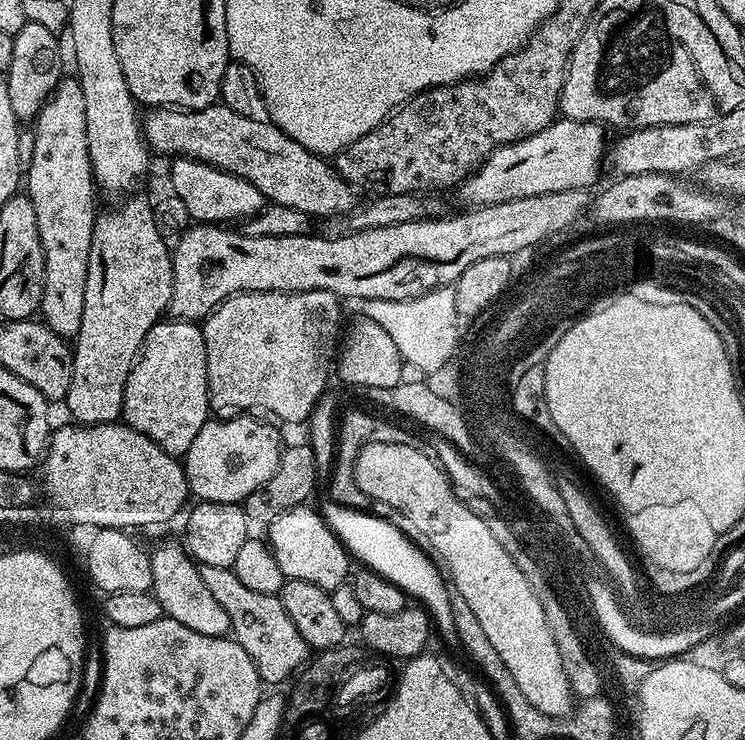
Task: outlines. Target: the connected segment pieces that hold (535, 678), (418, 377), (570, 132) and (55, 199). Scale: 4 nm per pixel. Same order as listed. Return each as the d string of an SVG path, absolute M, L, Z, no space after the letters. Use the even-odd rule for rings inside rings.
M373 440L365 444L356 455L354 479L362 494L366 494L371 500L386 502L386 506L394 506L394 510L406 514L406 518L412 519L426 533L426 538L430 538L431 544L446 561L452 575L451 583L458 590L458 594L466 598L466 606L474 610L474 618L478 618L490 646L494 646L498 658L506 662L506 670L510 670L514 682L518 682L518 690L526 694L526 702L530 702L530 706L547 716L565 717L572 712L574 693L566 678L566 670L562 666L554 634L550 634L542 602L538 602L530 582L526 582L526 574L518 570L514 558L510 558L505 548L498 546L498 538L490 534L490 526L486 526L484 517L456 497L457 489L441 465L432 456L428 457L422 449L415 448L412 442Z
M450 286L436 288L432 292L422 294L413 300L369 300L367 301L366 316L373 319L386 333L390 334L392 341L401 351L404 365L402 366L402 383L418 383L423 381L426 376L426 370L422 366L414 366L410 362L410 354L424 354L426 344L440 344L440 352L444 354L450 346L457 344L452 341L452 330L448 328L448 308L450 308Z
M557 118L550 126L546 126L538 134L534 134L525 140L519 140L513 144L503 144L501 148L495 148L484 163L459 185L458 193L472 206L487 206L489 204L501 204L510 202L514 198L530 198L547 192L558 190L574 190L582 188L591 189L591 184L600 176L600 167L606 164L606 144L604 148L605 129L594 122L582 122L581 120L569 120Z
M62 78L48 95L48 101L36 115L32 128L32 157L26 160L26 195L34 206L34 218L38 218L38 238L44 255L44 289L38 309L42 323L54 334L65 338L75 337L82 322L82 306L86 294L86 266L90 258L92 231L96 225L98 189L92 179L92 163L86 138L86 102L82 98L82 86L75 78Z

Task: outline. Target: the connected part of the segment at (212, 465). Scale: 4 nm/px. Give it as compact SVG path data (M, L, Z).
M247 414L209 418L202 430L198 430L198 438L190 442L188 453L182 457L189 493L197 501L210 504L240 504L250 494L254 494L254 490L258 490L258 486L266 483L270 479L270 474L278 470L282 443L280 444L280 436L275 430L277 431L269 421Z

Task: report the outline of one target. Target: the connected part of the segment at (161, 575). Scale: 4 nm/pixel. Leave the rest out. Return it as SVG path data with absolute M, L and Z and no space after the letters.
M183 543L158 545L156 549L151 549L149 562L152 575L150 591L158 598L167 619L182 622L182 626L190 626L190 630L198 630L198 634L229 635L226 610L222 610L222 606L218 606L218 601L211 596L210 590L206 590L206 582L202 582L200 569L188 555Z

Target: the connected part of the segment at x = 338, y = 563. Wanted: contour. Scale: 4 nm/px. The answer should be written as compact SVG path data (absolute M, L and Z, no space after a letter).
M300 504L286 510L286 514L274 518L274 522L267 525L266 532L266 543L285 578L314 582L314 586L326 590L329 594L349 579L349 552L315 507Z

